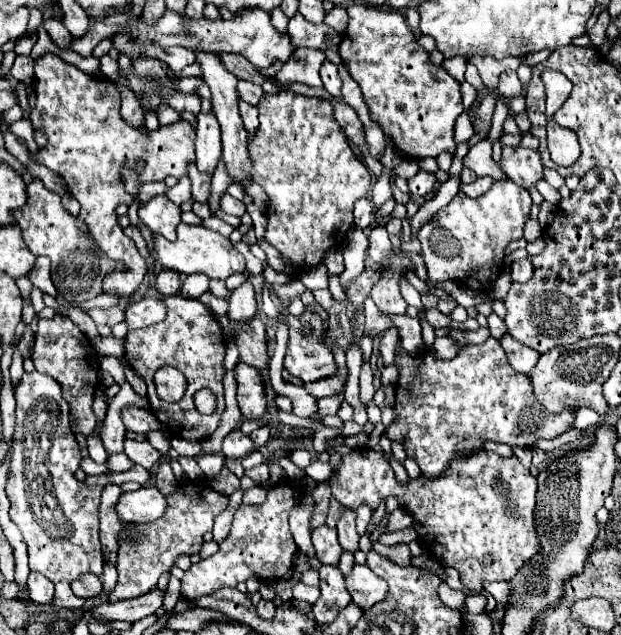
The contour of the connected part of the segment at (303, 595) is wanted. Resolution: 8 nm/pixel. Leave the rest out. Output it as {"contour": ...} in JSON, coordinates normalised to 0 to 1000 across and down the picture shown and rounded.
{"contour":[[[478,918],[472,924],[472,943],[478,946],[494,946],[494,950],[507,950],[515,940],[515,928],[512,923],[488,921],[488,918]]]}

